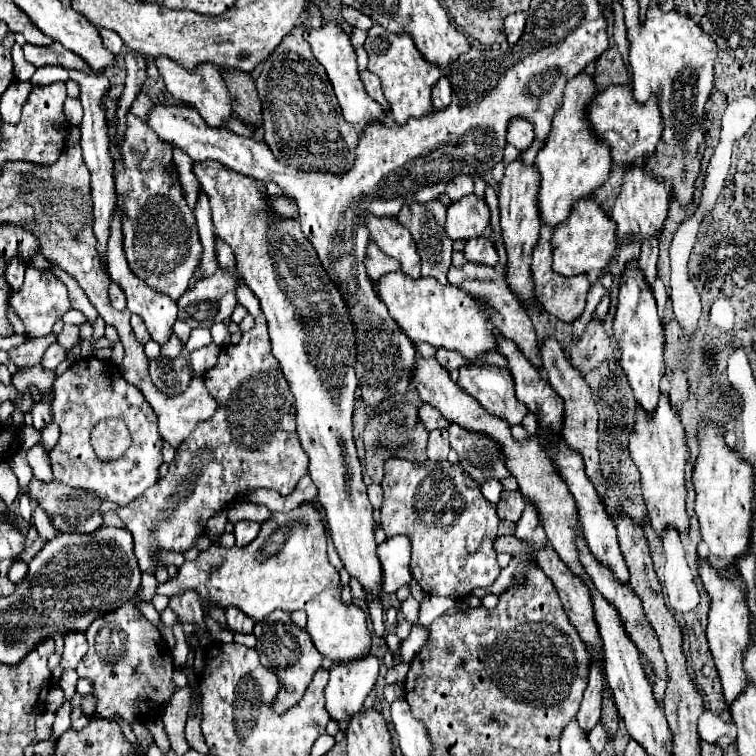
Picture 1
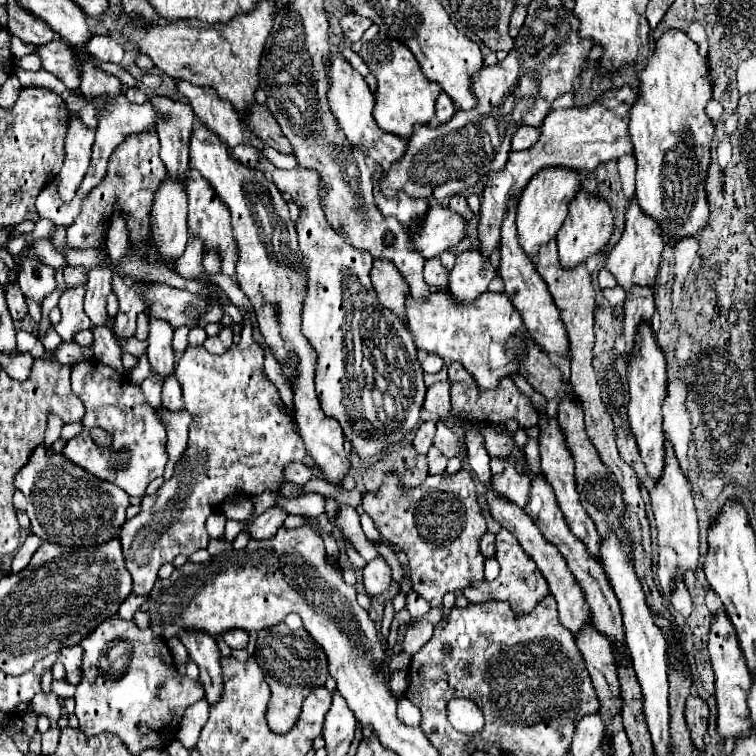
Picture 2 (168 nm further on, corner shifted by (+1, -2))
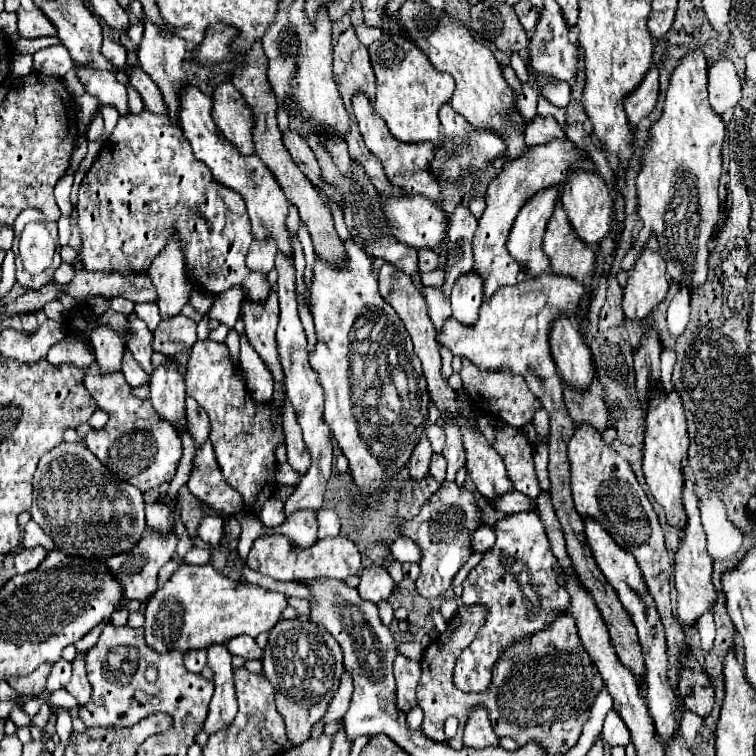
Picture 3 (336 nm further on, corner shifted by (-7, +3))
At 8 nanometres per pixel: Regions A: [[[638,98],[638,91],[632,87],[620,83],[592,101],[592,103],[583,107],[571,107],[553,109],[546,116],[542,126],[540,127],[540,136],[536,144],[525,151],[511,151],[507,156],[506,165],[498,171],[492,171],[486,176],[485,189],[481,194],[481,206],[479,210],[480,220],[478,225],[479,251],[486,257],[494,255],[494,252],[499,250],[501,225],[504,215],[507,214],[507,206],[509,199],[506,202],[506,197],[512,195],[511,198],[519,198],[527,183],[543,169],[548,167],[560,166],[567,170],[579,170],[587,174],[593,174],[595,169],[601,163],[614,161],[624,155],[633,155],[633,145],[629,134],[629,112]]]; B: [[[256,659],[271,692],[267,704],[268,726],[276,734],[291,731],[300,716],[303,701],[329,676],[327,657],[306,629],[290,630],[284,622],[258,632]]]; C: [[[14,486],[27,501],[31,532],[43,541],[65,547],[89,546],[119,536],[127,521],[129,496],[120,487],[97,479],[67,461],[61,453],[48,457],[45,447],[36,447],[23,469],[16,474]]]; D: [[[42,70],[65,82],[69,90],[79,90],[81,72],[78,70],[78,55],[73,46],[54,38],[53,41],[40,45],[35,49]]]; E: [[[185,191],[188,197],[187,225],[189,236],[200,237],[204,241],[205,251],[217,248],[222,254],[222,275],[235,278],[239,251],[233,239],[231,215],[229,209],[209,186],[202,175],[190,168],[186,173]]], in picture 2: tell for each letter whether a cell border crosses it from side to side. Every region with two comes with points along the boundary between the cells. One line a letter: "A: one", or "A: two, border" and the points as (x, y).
A: one
B: one
C: one
D: one
E: one

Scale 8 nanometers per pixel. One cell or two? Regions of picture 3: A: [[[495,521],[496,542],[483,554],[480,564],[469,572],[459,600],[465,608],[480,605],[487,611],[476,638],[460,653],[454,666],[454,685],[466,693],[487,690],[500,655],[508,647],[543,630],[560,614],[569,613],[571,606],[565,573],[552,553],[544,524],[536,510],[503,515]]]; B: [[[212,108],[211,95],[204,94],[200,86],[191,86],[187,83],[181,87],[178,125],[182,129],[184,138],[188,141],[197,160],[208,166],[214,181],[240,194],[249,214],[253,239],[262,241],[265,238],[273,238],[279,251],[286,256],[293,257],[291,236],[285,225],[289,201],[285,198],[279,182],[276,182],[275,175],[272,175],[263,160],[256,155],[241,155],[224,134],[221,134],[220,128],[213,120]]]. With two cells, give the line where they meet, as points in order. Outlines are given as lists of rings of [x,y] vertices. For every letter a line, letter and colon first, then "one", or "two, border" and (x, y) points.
A: one
B: one

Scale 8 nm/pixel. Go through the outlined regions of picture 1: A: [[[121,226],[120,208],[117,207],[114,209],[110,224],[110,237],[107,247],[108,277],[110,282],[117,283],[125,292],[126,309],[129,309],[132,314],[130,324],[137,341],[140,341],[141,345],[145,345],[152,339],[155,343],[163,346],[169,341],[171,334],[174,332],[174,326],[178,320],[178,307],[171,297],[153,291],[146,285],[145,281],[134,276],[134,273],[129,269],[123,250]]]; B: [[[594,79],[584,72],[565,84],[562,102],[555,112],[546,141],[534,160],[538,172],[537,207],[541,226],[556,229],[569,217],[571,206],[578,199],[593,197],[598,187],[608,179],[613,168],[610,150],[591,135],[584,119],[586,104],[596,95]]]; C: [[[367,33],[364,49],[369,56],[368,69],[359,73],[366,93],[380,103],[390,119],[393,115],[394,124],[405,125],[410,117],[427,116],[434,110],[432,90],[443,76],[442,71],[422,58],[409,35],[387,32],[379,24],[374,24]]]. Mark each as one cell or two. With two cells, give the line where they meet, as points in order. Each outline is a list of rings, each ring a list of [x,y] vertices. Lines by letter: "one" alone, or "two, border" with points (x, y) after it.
A: two, border (132, 314), (136, 314), (141, 319), (151, 338)
B: one
C: two, border (367, 70), (370, 70), (380, 80), (382, 95), (388, 104), (388, 114)

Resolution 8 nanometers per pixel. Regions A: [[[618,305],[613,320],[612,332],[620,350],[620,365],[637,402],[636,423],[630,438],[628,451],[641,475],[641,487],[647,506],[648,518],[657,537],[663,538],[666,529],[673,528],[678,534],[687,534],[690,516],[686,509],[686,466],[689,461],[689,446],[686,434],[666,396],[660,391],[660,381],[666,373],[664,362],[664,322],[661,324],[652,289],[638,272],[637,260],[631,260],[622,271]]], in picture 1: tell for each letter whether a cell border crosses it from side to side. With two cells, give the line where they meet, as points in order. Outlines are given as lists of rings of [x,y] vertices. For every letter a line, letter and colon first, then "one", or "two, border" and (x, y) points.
A: two, border (661, 395), (658, 398), (655, 411), (651, 415), (646, 415), (638, 408)

